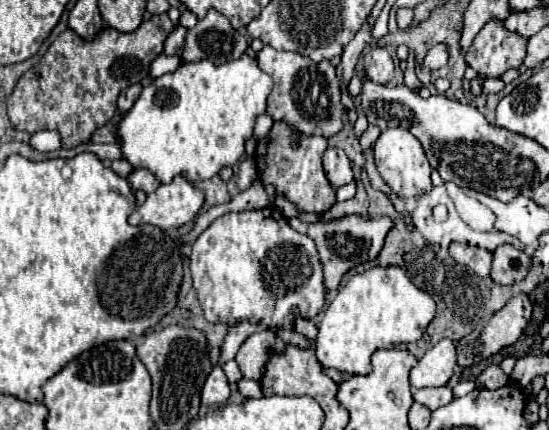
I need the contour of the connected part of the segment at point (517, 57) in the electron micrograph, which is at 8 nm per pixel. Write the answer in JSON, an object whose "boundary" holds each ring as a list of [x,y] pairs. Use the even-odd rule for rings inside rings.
{"boundary":[[[487,22],[487,26],[475,36],[469,54],[465,54],[465,62],[475,72],[497,78],[505,70],[523,64],[525,44],[525,38],[507,32],[501,22]]]}

